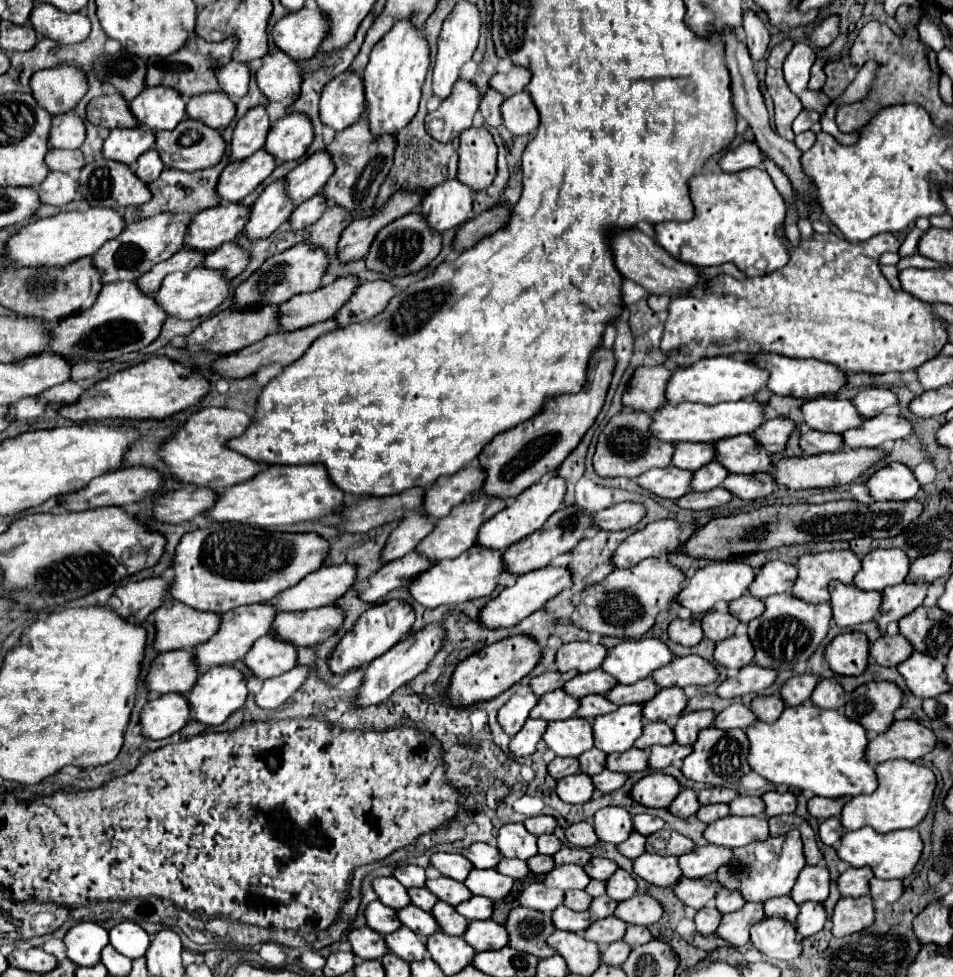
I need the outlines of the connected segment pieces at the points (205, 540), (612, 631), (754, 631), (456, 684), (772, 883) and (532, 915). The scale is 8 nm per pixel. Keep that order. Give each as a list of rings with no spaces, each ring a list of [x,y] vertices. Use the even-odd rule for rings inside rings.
[[[216,522],[216,526],[210,528],[198,528],[194,532],[184,534],[176,548],[174,556],[174,582],[172,582],[172,598],[196,608],[196,610],[206,610],[206,612],[216,612],[224,614],[228,610],[234,610],[238,606],[248,606],[248,604],[260,604],[260,602],[270,602],[278,592],[298,584],[304,576],[320,570],[324,566],[324,560],[330,552],[330,542],[312,532],[304,534],[290,534],[290,532],[266,532],[260,528],[252,528],[248,524],[240,522]]]
[[[646,558],[640,564],[620,570],[616,568],[598,584],[582,592],[580,604],[572,614],[572,622],[588,632],[598,632],[602,636],[616,638],[640,638],[646,634],[660,612],[670,610],[670,602],[676,600],[682,584],[686,582],[684,572],[668,562],[668,558]]]
[[[776,594],[766,598],[766,612],[748,624],[748,636],[756,648],[756,664],[778,672],[792,670],[798,662],[806,662],[820,642],[826,638],[832,622],[832,608],[824,604],[808,604],[792,594]]]
[[[528,634],[508,636],[500,642],[494,642],[484,650],[468,656],[460,666],[456,666],[452,674],[452,686],[448,690],[448,702],[452,702],[452,706],[462,708],[484,700],[492,700],[504,690],[512,688],[516,682],[520,682],[526,674],[530,674],[534,666],[540,662],[540,658],[542,658],[542,648]]]
[[[796,828],[784,836],[776,836],[776,838],[764,840],[764,842],[752,842],[744,848],[736,848],[734,854],[736,854],[734,862],[730,866],[722,866],[714,878],[724,888],[730,888],[730,890],[738,888],[744,894],[746,902],[766,902],[774,896],[790,894],[800,870],[806,866],[804,844],[802,844],[800,832]]]
[[[514,908],[508,916],[506,930],[510,936],[508,946],[536,954],[538,958],[554,956],[556,950],[548,946],[546,938],[556,930],[550,912],[538,912],[532,908]]]

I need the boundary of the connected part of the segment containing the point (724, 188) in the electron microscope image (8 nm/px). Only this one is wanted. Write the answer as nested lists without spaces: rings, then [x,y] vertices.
[[[766,170],[698,174],[690,182],[690,196],[696,206],[696,216],[690,222],[654,226],[658,244],[674,258],[700,268],[734,262],[746,276],[774,272],[790,260],[790,250],[778,236],[778,228],[784,226],[786,204]]]

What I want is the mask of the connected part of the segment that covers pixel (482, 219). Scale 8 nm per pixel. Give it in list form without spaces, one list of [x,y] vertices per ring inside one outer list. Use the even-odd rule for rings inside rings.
[[[496,206],[492,210],[486,210],[474,218],[470,218],[464,226],[460,226],[458,234],[456,234],[456,240],[454,240],[454,248],[456,250],[466,250],[470,246],[476,244],[476,240],[496,232],[498,228],[502,228],[508,220],[508,214],[510,210],[504,210],[502,206]]]

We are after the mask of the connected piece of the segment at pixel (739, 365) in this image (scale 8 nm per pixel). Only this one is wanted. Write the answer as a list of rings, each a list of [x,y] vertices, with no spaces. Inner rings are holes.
[[[716,356],[704,358],[688,368],[678,368],[672,376],[672,382],[666,390],[666,398],[670,402],[700,402],[700,404],[722,404],[730,400],[742,400],[746,396],[754,396],[768,382],[768,370],[750,362],[742,356]]]

